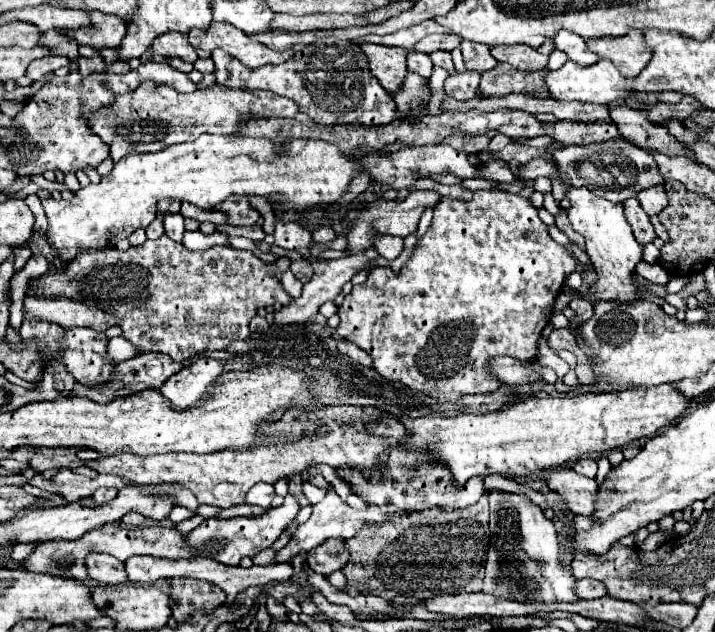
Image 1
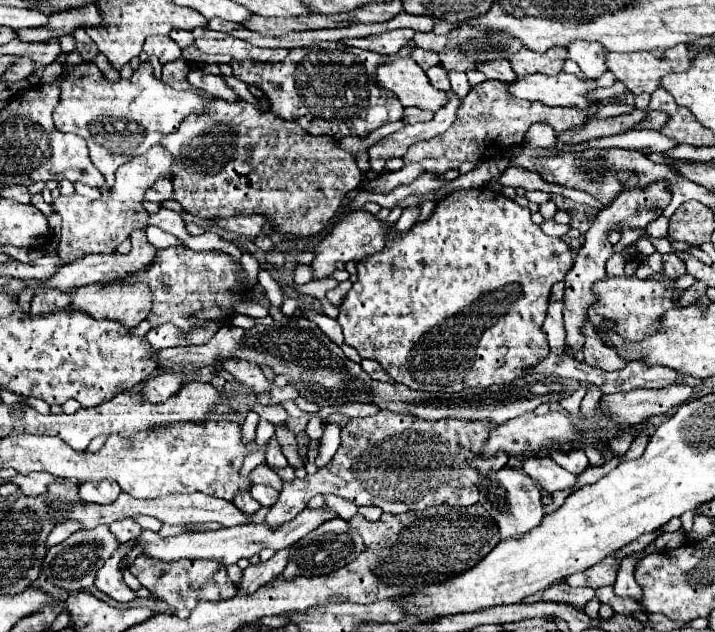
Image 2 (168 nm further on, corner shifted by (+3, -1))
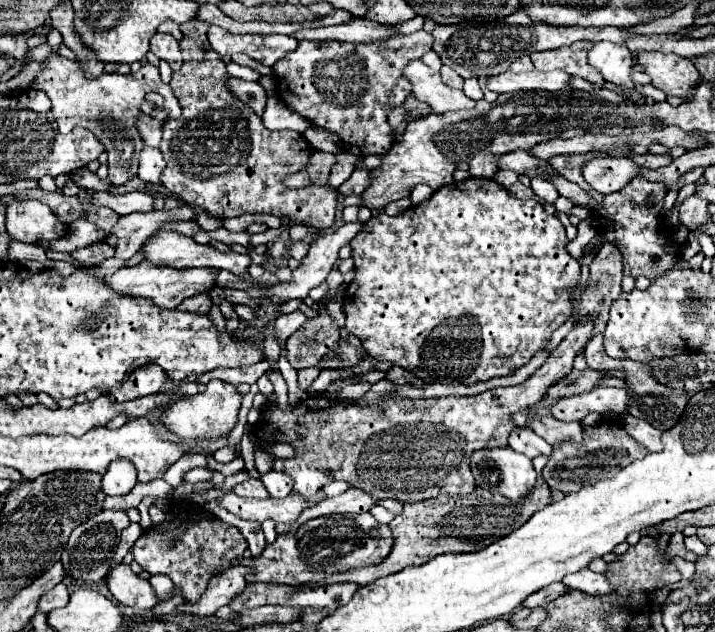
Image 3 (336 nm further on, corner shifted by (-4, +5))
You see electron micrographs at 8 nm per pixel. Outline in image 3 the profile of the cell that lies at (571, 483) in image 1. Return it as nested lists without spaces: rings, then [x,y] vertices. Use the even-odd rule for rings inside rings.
[[[515,427],[509,435],[509,445],[515,451],[527,455],[529,459],[535,459],[537,455],[551,455],[551,445],[539,435],[535,435],[529,427]]]

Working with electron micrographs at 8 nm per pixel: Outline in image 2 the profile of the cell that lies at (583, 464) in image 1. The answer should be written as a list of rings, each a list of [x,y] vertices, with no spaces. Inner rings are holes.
[[[556,449],[556,453],[552,453],[552,459],[564,467],[566,471],[574,473],[574,475],[580,475],[588,469],[588,457],[584,455],[582,449],[572,449],[572,451],[560,451]]]

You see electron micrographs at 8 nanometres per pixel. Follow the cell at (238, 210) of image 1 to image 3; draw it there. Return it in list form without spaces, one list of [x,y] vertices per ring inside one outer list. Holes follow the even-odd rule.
[[[191,19],[181,25],[183,67],[173,73],[169,87],[181,103],[181,117],[167,119],[163,125],[161,153],[165,169],[161,183],[177,193],[185,203],[203,207],[215,219],[239,217],[243,213],[289,215],[291,223],[303,223],[315,229],[329,229],[335,221],[337,189],[305,187],[287,189],[283,179],[301,171],[313,153],[311,145],[297,133],[269,131],[253,109],[235,99],[227,87],[230,77],[219,53],[207,41],[209,25]]]

